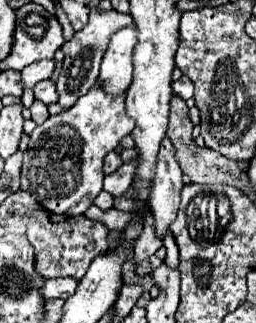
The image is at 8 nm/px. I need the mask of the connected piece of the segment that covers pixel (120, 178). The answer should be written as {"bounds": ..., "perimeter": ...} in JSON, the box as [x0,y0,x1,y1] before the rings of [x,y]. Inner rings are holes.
{"bounds":[103,157,139,197],"perimeter":[[[133,157],[131,161],[123,163],[115,173],[111,173],[111,175],[105,177],[103,189],[105,189],[107,193],[111,193],[113,197],[119,197],[121,193],[125,193],[125,191],[131,187],[131,183],[133,183],[133,179],[135,179],[137,167],[139,167],[139,157]]]}

